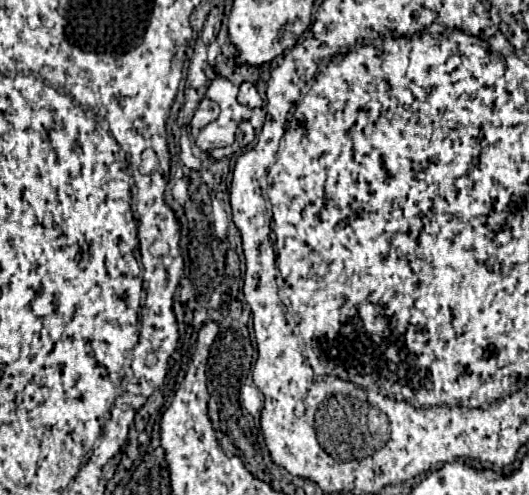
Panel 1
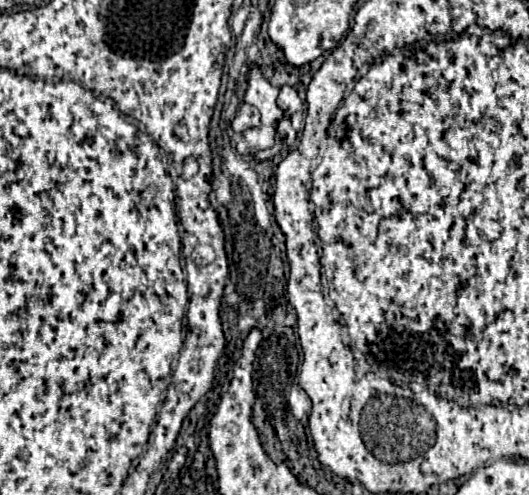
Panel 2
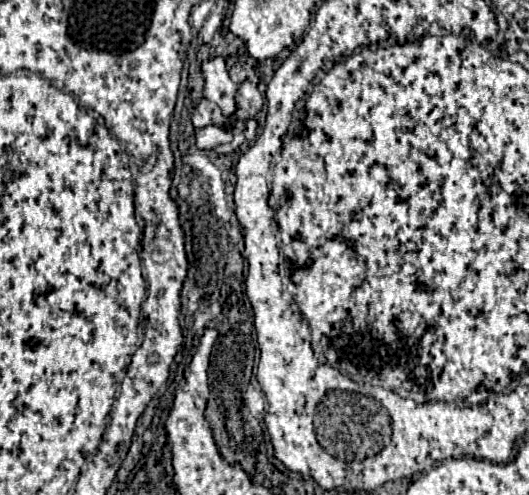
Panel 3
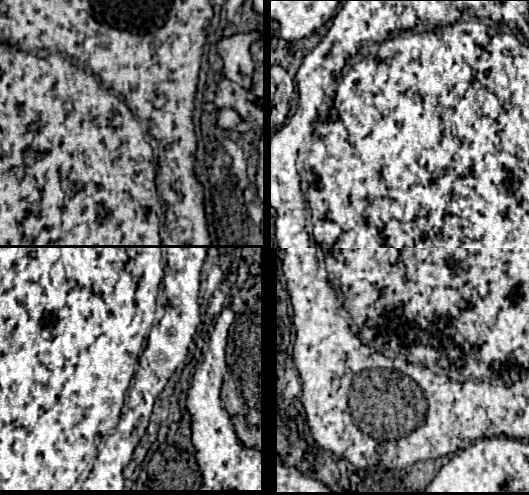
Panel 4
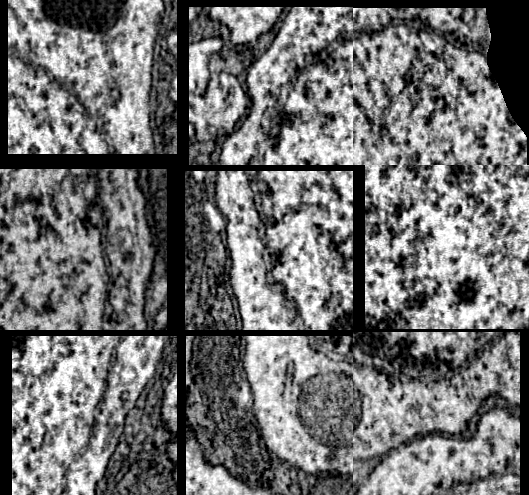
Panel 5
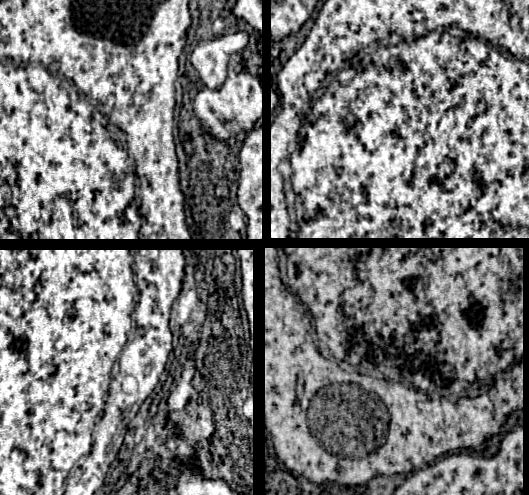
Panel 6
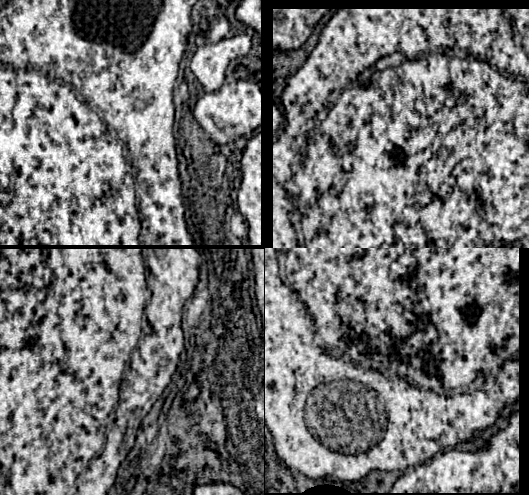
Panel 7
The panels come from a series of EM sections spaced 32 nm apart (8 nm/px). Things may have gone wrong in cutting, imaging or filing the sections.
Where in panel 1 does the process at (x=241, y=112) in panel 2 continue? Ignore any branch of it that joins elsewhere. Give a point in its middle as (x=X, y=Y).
(x=207, y=113)

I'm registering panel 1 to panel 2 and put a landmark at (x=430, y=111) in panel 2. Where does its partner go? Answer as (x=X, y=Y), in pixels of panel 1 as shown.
(x=390, y=110)

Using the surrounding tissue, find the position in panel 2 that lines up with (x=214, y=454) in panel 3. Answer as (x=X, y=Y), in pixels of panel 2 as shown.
(x=260, y=458)

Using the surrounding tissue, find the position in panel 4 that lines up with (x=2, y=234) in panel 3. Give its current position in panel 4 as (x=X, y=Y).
(x=22, y=213)

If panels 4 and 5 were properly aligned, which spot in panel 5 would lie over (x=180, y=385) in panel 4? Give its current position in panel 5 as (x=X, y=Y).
(x=150, y=400)

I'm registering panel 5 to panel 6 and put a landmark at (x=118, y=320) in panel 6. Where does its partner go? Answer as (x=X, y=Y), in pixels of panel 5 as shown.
(x=93, y=310)

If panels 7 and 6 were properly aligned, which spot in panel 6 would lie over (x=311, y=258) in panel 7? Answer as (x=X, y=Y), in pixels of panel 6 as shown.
(x=314, y=261)

